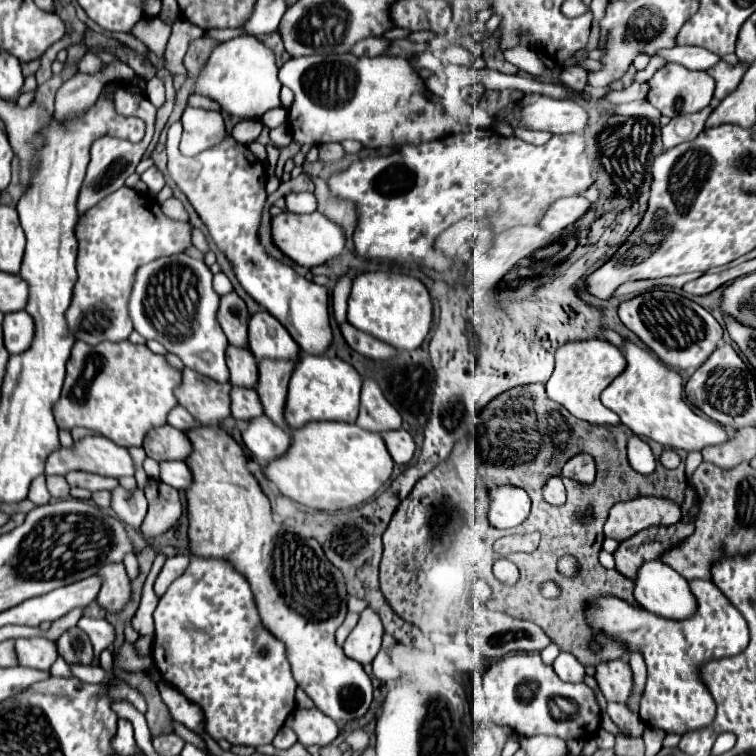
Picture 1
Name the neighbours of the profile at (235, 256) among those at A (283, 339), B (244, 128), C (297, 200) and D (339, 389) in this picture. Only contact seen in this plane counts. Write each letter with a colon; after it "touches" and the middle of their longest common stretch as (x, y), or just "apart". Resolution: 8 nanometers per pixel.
A: touches (284, 327)
B: touches (237, 141)
C: apart
D: touches (313, 354)

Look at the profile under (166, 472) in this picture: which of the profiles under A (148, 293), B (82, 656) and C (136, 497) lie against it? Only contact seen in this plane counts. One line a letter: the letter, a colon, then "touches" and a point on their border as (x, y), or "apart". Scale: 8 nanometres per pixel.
A: apart
B: apart
C: apart

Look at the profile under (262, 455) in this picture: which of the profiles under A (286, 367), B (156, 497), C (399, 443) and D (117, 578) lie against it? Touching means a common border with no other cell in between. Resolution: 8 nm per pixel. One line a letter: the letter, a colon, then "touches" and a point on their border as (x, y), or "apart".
A: touches (275, 423)
B: apart
C: apart
D: apart

